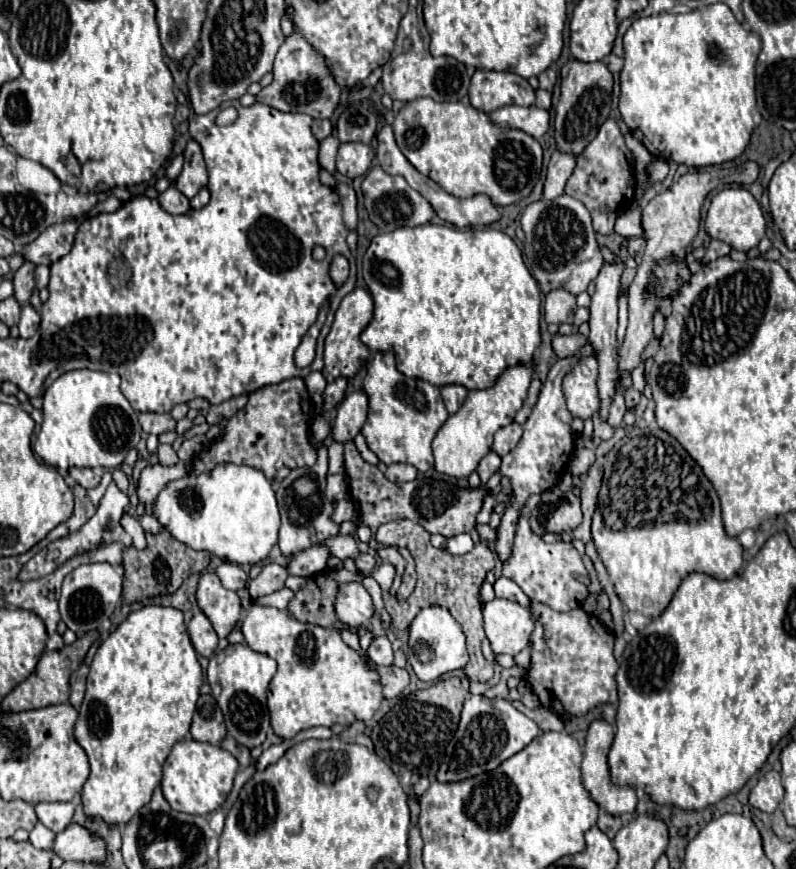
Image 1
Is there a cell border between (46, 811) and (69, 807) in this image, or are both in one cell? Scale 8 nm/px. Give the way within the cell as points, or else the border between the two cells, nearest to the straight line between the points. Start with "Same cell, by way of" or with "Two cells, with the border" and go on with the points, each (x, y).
Same cell, by way of (57, 810)

